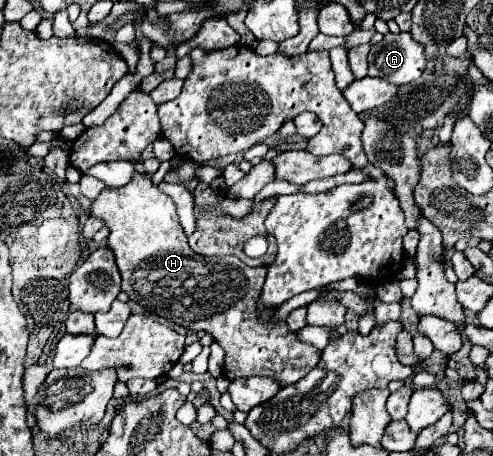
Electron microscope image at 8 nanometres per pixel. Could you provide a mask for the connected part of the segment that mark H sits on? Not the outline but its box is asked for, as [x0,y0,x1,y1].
[90,172,322,388]

